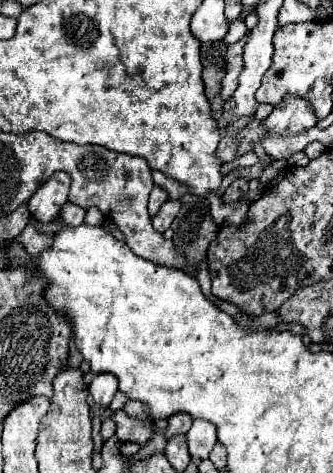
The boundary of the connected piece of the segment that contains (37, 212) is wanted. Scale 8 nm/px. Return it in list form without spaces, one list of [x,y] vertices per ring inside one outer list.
[[[55,172],[45,184],[39,186],[39,190],[29,200],[27,206],[31,210],[31,216],[43,224],[57,220],[63,204],[67,202],[69,186],[71,176],[67,172]]]

